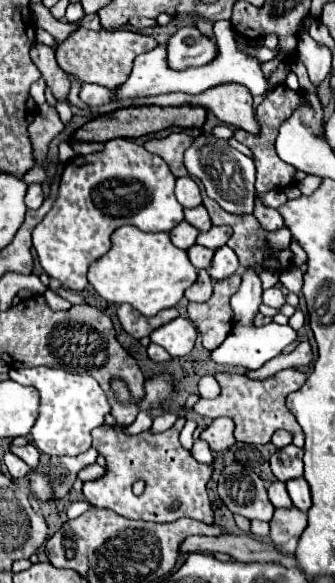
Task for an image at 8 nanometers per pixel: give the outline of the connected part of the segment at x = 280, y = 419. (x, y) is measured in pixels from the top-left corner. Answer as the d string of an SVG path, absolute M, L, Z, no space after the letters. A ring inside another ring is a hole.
M289 368L281 370L267 380L251 380L245 374L229 374L229 372L217 372L215 380L221 386L221 394L213 400L199 398L199 402L193 406L193 410L205 418L217 418L217 416L229 416L235 422L235 440L243 444L267 444L271 442L271 436L275 430L287 430L293 434L293 444L303 448L303 430L293 418L293 414L285 406L285 398L289 392L299 390L305 384L305 374Z

